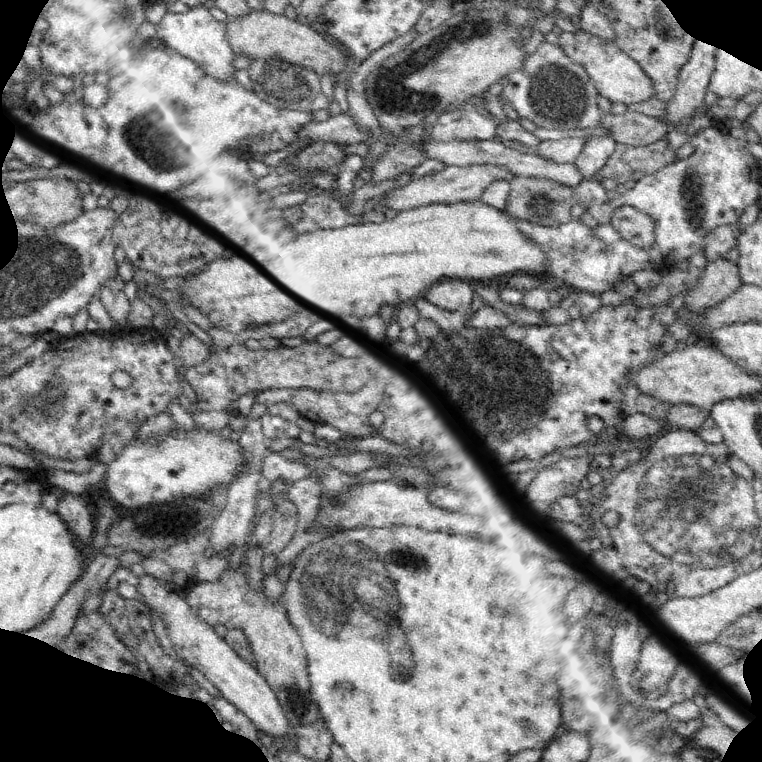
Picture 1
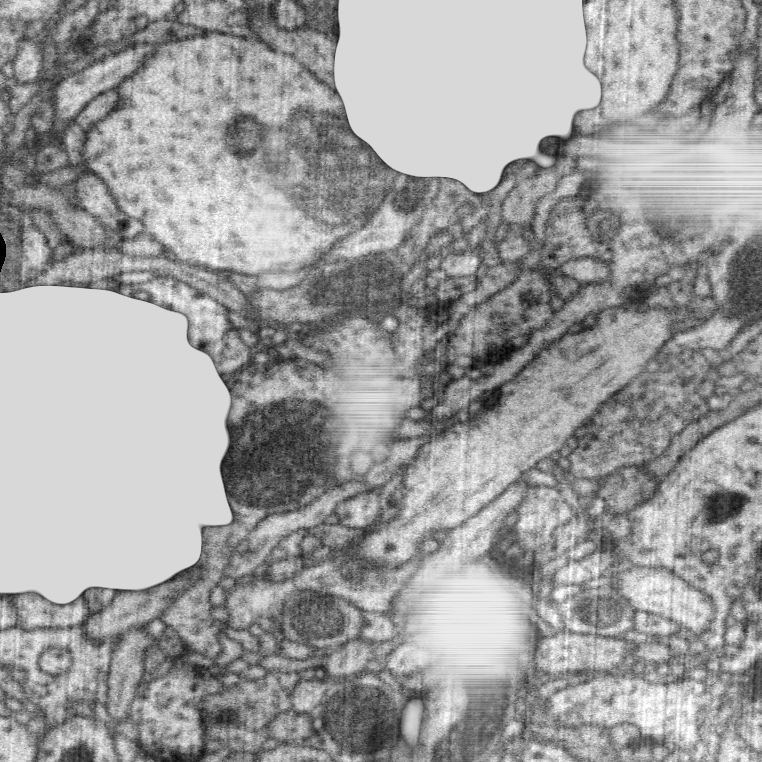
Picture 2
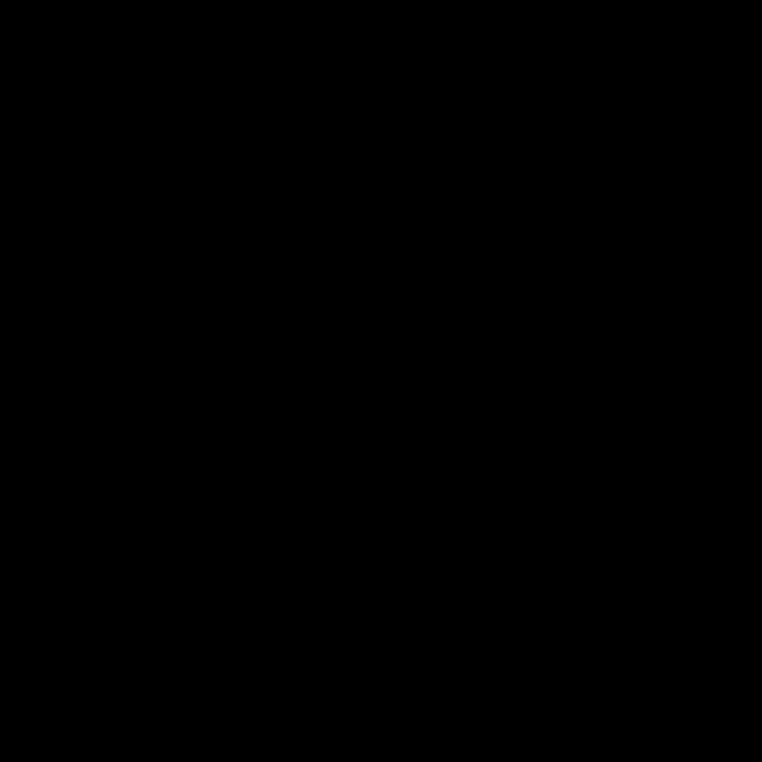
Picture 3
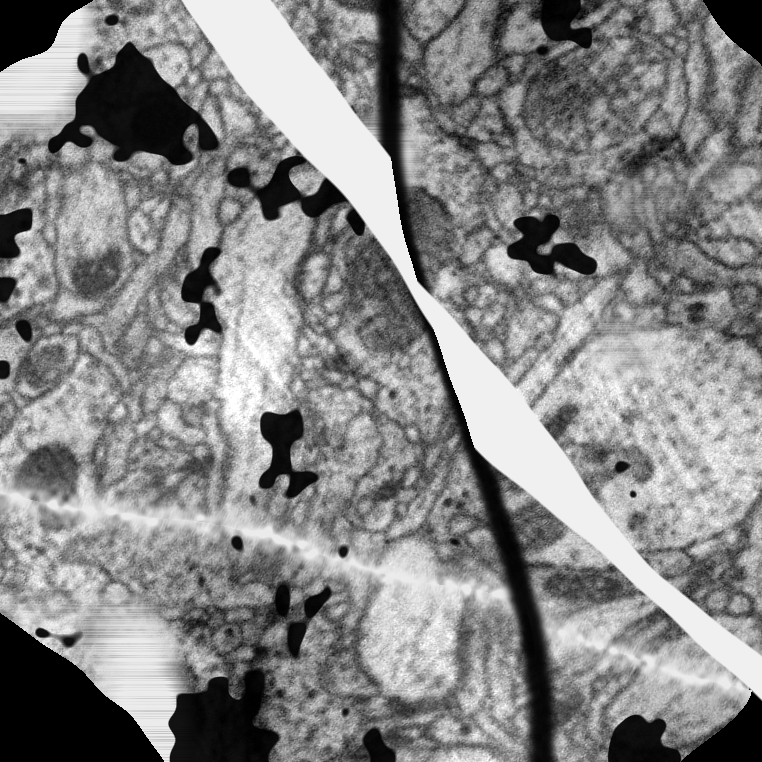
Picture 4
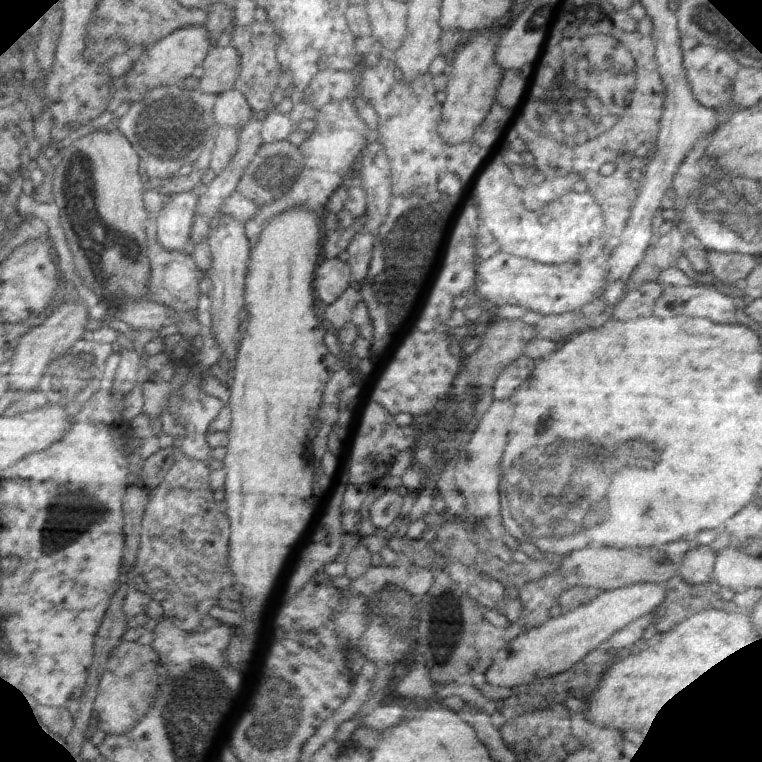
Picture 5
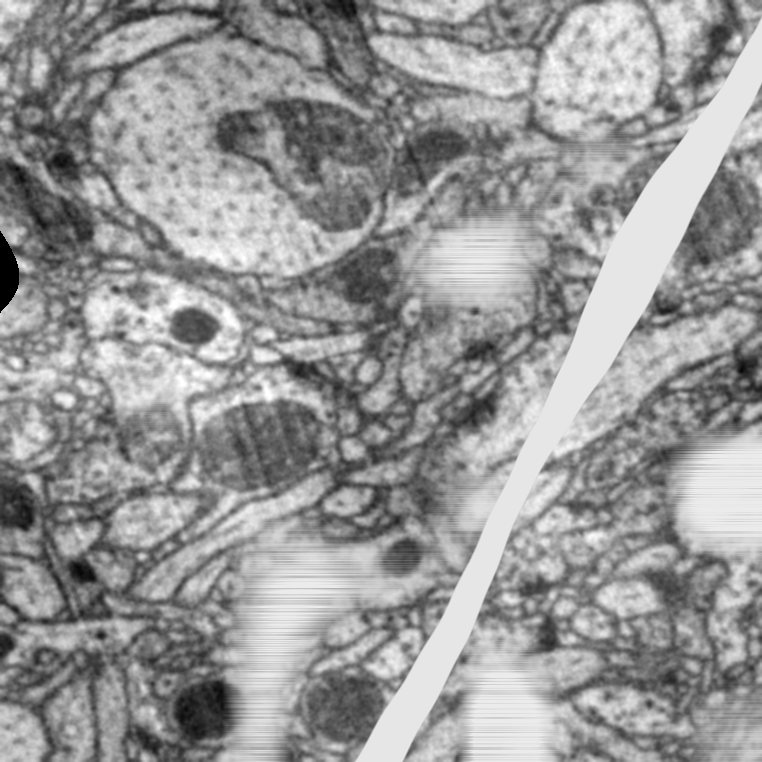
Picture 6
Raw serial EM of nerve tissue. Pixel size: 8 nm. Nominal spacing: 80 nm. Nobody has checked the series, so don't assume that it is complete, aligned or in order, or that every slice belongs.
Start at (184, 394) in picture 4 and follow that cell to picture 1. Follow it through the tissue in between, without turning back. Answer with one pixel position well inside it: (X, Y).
(323, 211)

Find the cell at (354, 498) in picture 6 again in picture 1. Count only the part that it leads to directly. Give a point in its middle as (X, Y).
(452, 294)

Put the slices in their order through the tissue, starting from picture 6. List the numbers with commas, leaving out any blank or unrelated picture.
6, 2, 5, 1, 4

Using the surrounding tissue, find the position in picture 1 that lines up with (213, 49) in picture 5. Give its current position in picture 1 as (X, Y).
(644, 111)

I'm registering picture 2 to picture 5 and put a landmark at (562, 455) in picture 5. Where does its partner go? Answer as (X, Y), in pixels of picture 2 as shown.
(298, 188)

